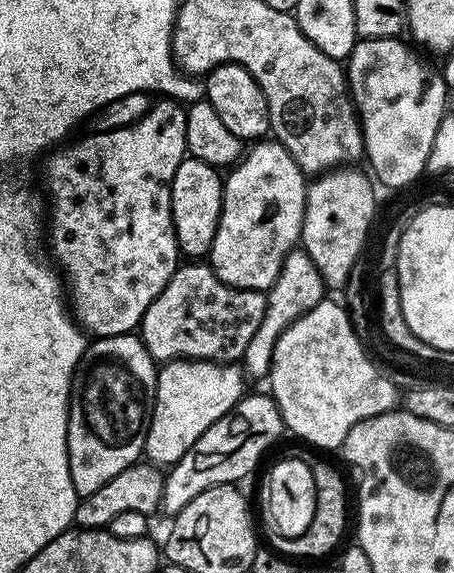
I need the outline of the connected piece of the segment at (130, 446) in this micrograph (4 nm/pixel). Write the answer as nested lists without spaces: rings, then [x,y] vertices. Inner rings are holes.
[[[133,332],[97,338],[86,345],[85,356],[73,380],[73,393],[69,395],[67,420],[67,460],[78,495],[99,492],[103,484],[142,457],[149,416],[153,412],[153,397],[157,391],[158,369],[158,363],[153,361],[140,337]]]

